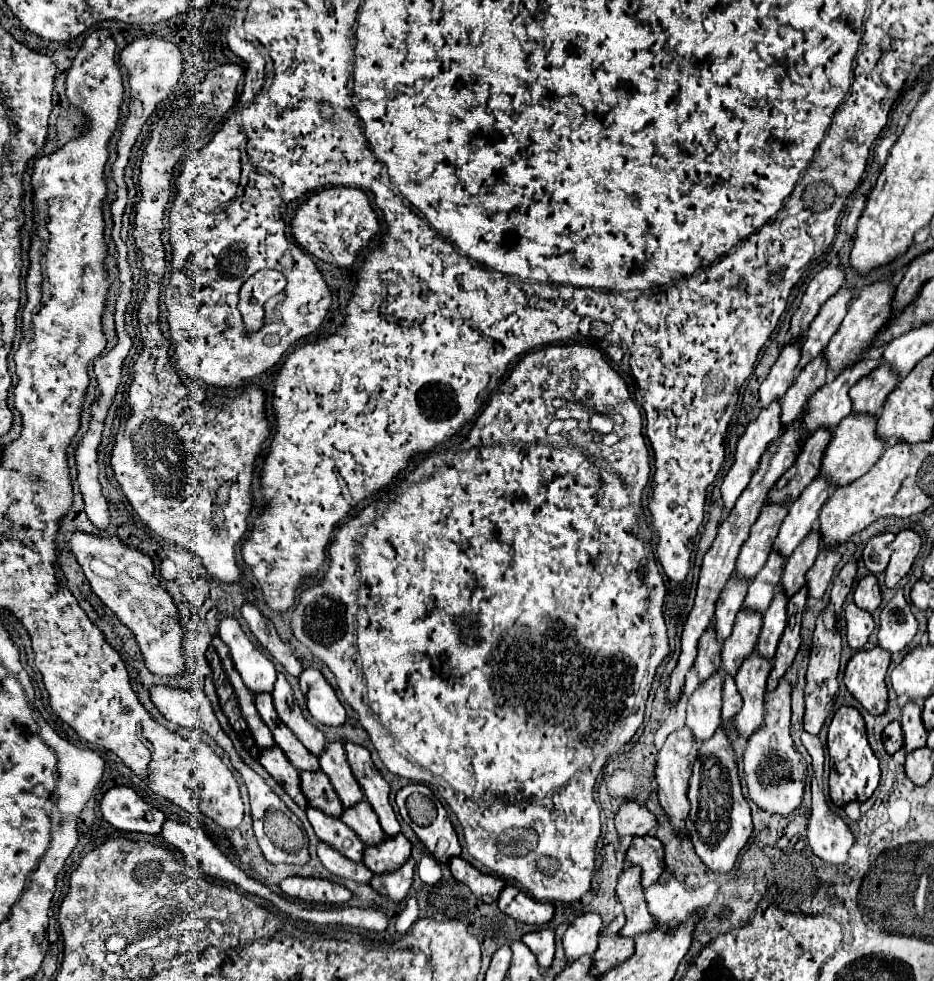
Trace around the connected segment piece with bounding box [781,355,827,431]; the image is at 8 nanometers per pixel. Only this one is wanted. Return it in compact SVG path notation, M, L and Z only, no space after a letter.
M815 357L793 381L793 385L787 389L787 393L781 399L781 425L783 431L797 421L797 417L803 413L807 401L813 397L815 391L819 391L827 383L827 365L823 365L823 359Z

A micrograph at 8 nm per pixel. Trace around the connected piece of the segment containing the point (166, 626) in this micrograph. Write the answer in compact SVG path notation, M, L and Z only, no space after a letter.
M73 533L71 551L77 557L93 593L127 625L141 647L145 667L159 677L173 679L187 673L183 657L183 627L179 625L179 613L171 595L159 585L153 575L153 561L123 545L117 539L97 539L85 533Z

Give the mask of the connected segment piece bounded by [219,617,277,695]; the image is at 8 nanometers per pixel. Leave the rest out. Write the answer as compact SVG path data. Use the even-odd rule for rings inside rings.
M227 617L219 623L219 637L231 651L231 659L235 669L241 673L243 683L249 687L253 695L273 693L277 671L269 657L265 657L241 631L237 619Z

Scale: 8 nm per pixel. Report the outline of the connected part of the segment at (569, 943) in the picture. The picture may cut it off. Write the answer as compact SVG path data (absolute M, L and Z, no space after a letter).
M597 913L579 915L563 935L563 949L569 961L581 955L593 955L597 949L597 937L601 933L601 917Z

